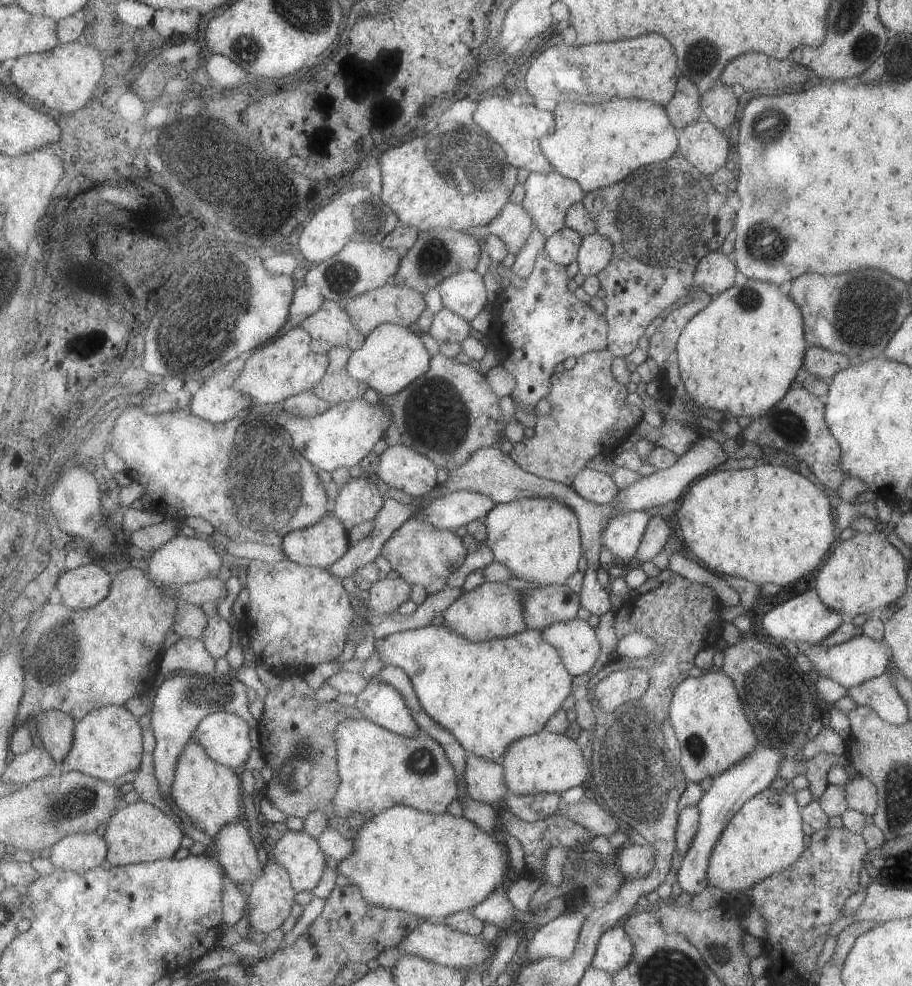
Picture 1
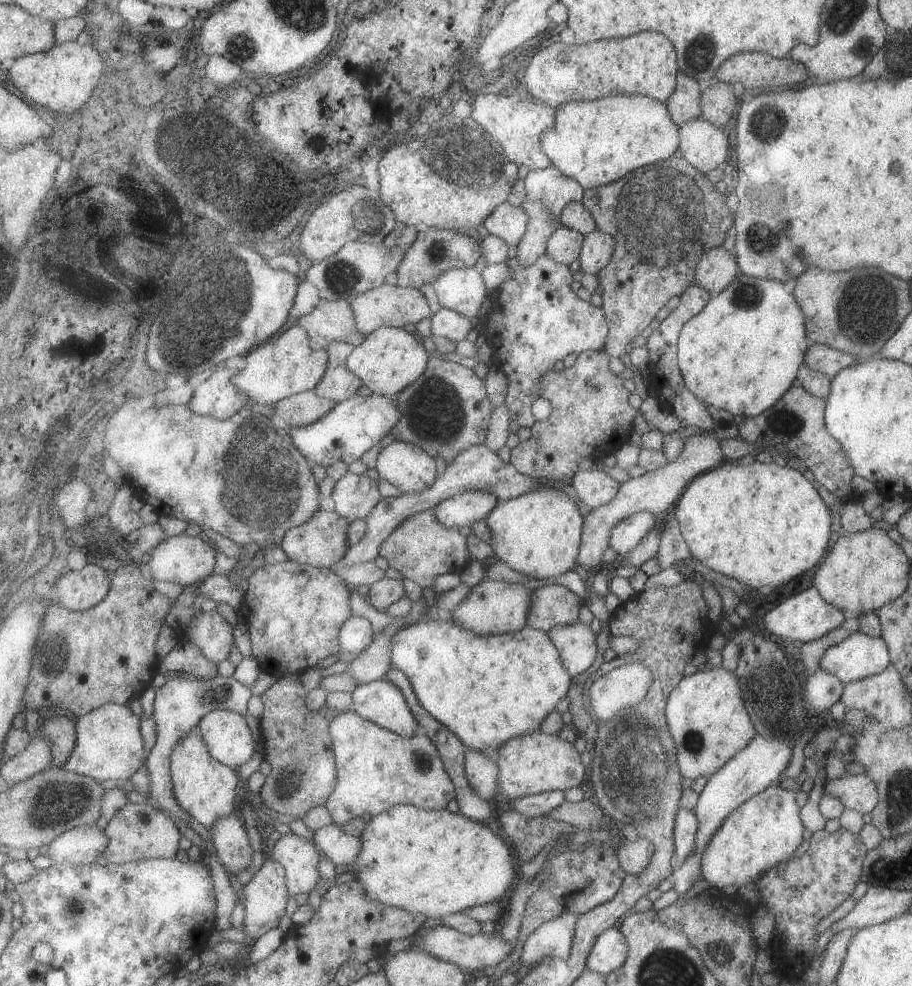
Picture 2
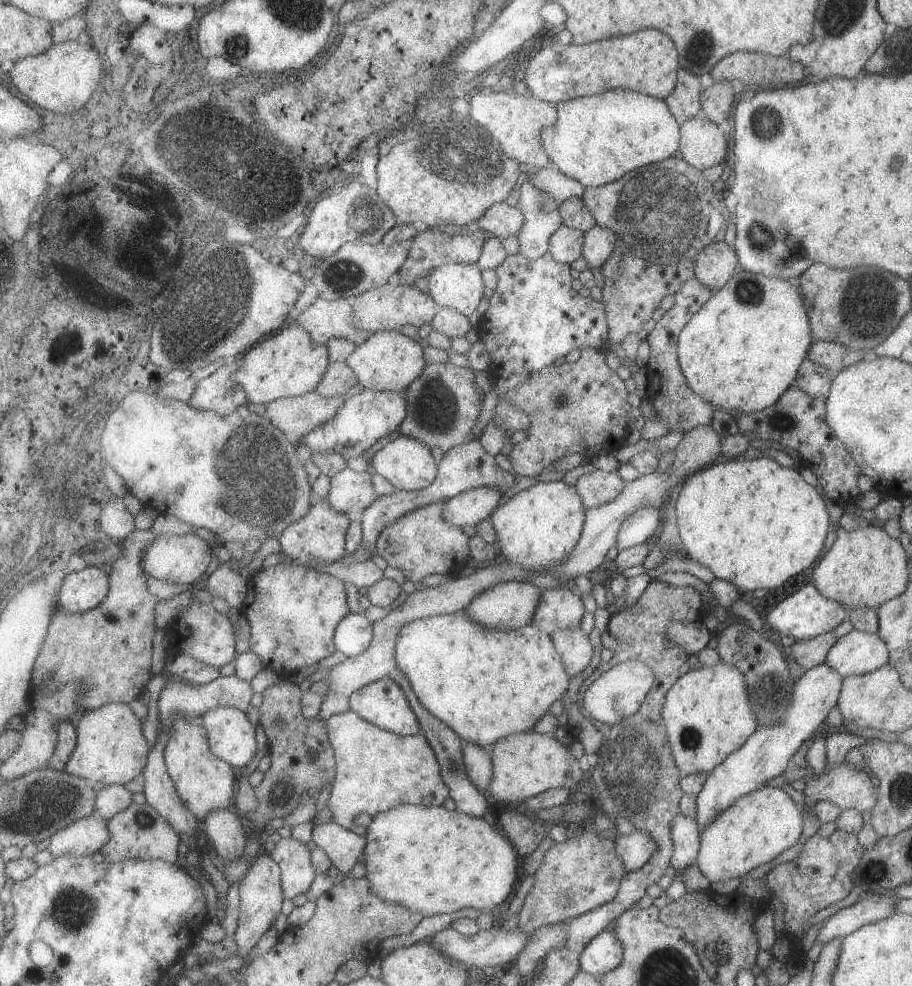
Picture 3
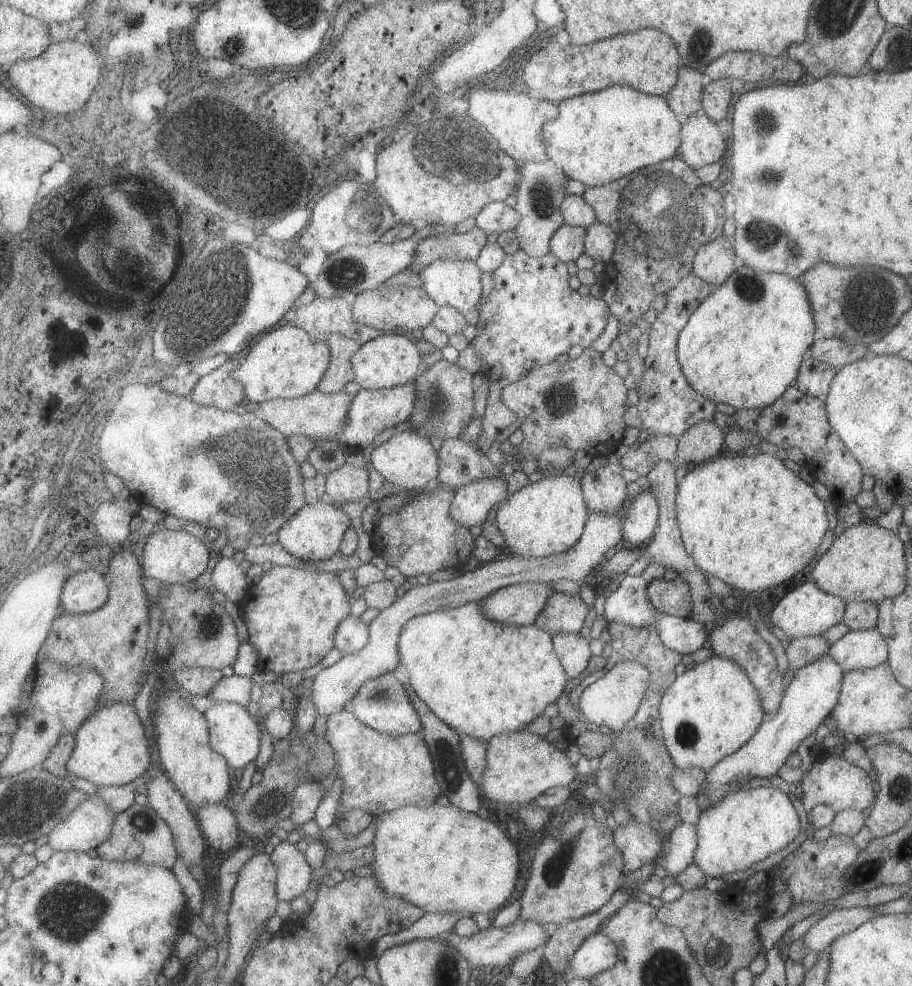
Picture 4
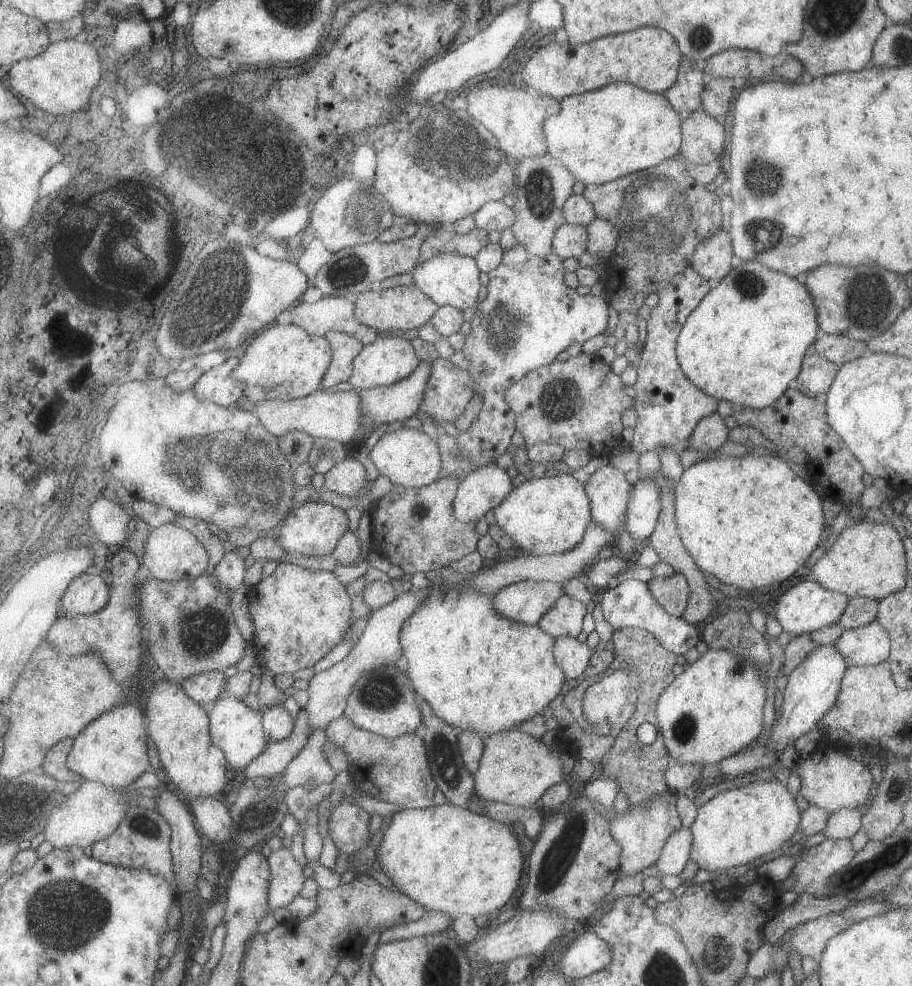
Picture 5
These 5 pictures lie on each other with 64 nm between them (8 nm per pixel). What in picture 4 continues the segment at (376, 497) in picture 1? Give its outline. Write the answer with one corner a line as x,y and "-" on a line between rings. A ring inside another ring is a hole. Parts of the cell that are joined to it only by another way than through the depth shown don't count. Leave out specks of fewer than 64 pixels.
346,463
327,476
325,488
325,498
337,503
339,507
350,502
356,504
367,497
372,498
372,492
369,491
369,470

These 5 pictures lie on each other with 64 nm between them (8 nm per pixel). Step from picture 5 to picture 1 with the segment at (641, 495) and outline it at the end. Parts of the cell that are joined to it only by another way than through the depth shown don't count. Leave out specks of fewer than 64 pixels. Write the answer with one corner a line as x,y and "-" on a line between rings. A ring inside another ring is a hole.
627,511
608,520
602,530
601,544
612,554
615,563
635,558
648,518
643,511

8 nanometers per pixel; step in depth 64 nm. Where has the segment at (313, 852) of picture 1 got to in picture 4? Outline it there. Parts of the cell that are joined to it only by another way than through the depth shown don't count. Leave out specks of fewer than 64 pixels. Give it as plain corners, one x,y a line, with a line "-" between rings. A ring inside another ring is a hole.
281,841
271,855
278,868
278,899
291,902
305,894
316,874
306,853
296,843

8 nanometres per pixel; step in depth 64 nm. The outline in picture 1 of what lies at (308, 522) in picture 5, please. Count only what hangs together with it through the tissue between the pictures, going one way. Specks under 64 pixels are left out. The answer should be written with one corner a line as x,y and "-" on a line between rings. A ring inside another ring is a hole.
329,514
308,529
294,530
284,538
287,558
306,567
328,569
349,552
349,528

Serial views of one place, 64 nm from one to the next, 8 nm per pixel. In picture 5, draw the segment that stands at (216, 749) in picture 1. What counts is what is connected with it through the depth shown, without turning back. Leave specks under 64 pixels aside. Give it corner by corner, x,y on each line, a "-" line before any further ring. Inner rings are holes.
222,697
214,703
208,712
210,716
210,734
215,746
225,751
226,757
232,769
246,769
257,757
264,752
265,744
269,741
263,728
262,710
251,710
244,701
233,697

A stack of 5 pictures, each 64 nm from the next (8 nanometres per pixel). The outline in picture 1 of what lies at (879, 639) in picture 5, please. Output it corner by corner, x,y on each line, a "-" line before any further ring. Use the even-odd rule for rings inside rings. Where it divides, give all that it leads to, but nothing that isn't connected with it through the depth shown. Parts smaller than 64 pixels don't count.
863,634
851,637
848,641
828,647
796,642
797,651
807,656
816,674
831,679
846,690
866,680
879,676
886,670
889,652
884,642
874,641

